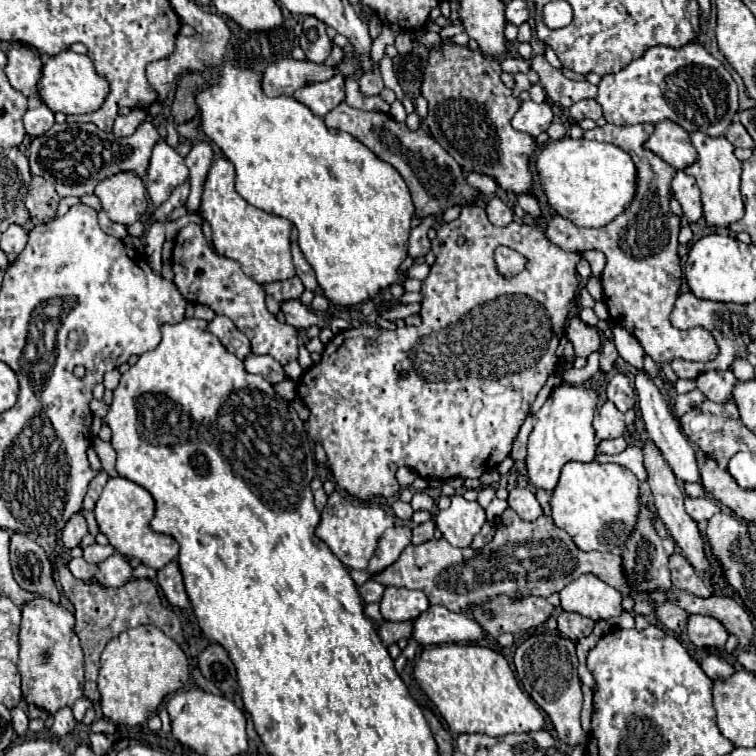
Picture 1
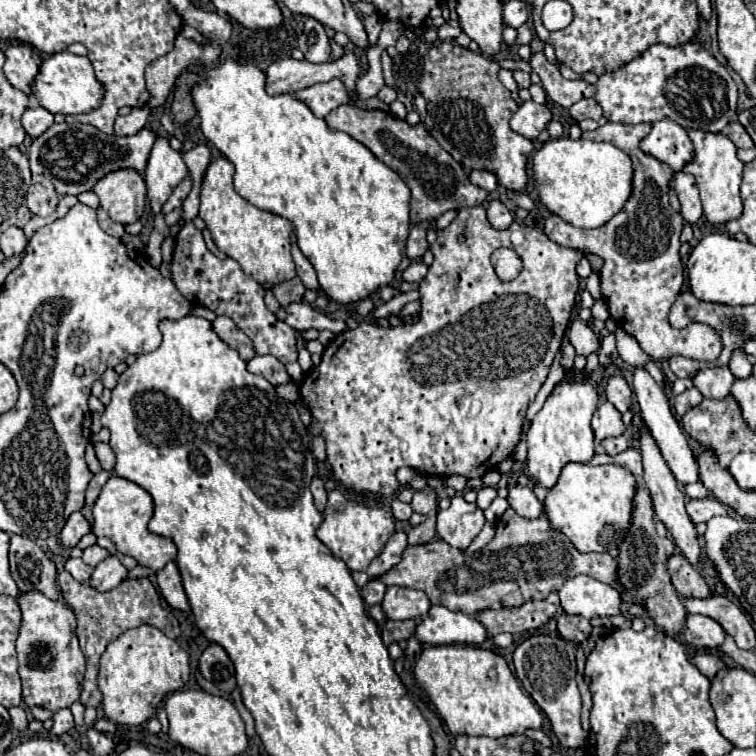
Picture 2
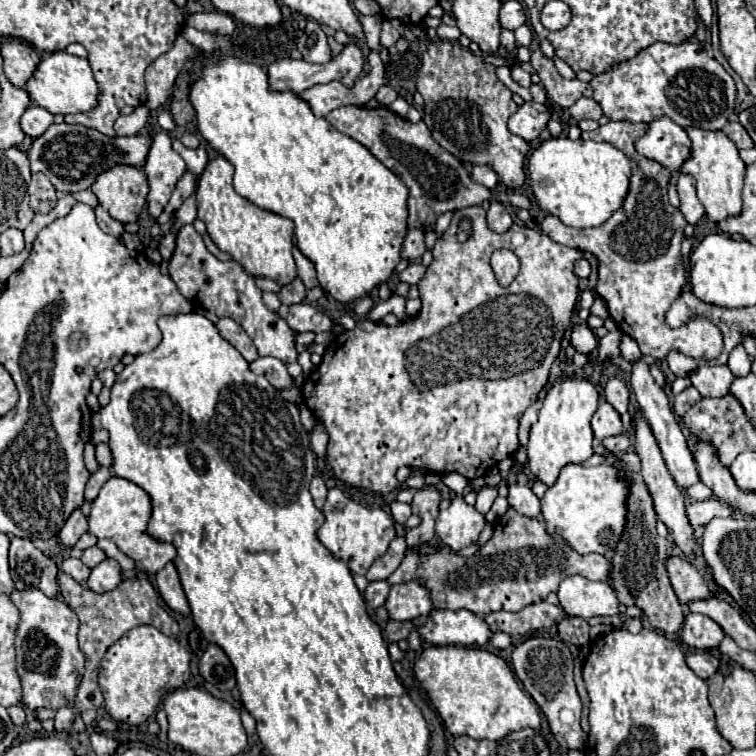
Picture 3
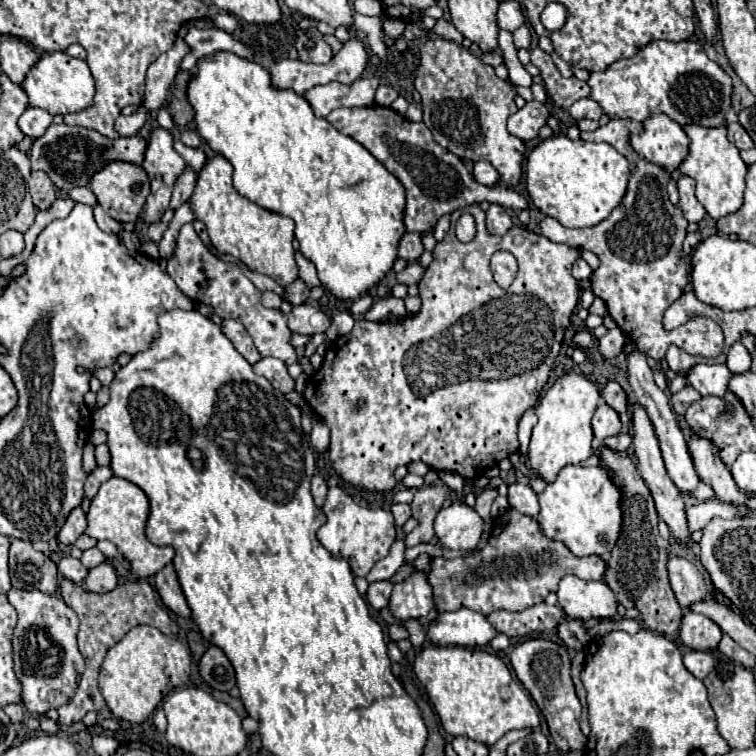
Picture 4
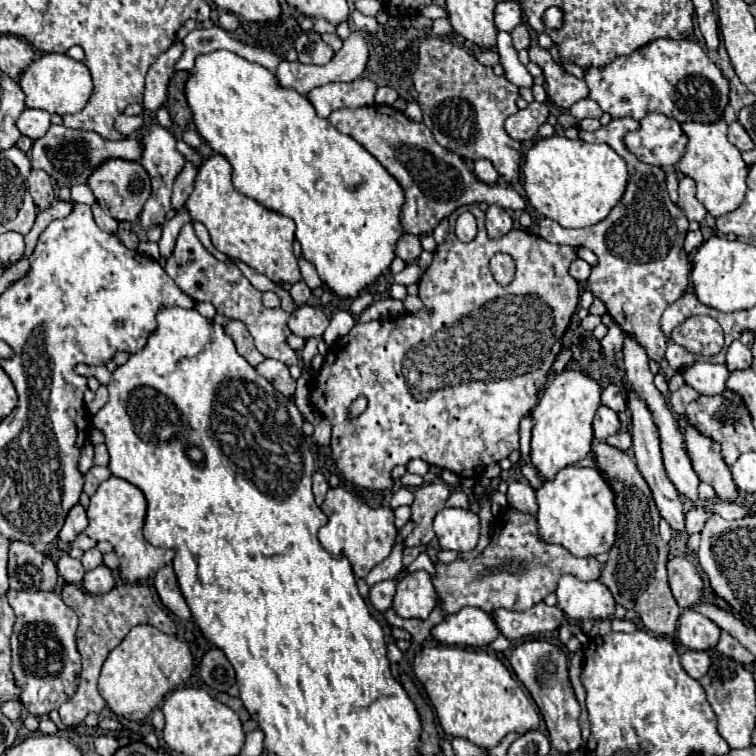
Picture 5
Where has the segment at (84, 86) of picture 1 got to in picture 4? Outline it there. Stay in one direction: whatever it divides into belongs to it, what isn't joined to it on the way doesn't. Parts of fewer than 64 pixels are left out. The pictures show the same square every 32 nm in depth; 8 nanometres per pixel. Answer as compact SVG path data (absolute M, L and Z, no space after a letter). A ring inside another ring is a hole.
M50 52L40 56L40 60L30 68L22 82L24 92L28 94L28 106L44 108L50 114L68 114L80 112L92 104L94 98L94 78L84 60L76 60L66 52Z

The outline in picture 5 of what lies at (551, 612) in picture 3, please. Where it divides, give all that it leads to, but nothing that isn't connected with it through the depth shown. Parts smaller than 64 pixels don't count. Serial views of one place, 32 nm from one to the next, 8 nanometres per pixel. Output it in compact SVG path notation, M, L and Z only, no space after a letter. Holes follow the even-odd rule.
M544 602L524 612L512 612L512 610L500 608L492 616L500 628L500 634L504 634L508 640L520 640L534 634L554 632L566 620L564 612L558 606L546 606Z

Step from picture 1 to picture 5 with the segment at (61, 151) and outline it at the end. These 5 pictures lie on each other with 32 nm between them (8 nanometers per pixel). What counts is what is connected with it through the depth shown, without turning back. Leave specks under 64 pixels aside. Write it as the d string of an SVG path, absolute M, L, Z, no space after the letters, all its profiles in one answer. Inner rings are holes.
M50 126L50 130L34 142L32 146L32 168L40 168L56 178L58 184L84 184L90 172L100 166L108 158L126 158L126 160L140 160L140 142L132 138L124 138L120 142L102 140L94 132L70 130L64 126Z

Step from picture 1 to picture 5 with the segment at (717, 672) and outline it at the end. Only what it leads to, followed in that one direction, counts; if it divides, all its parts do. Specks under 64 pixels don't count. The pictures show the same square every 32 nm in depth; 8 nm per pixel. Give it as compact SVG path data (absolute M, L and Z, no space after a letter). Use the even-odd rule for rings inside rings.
M686 650L680 654L680 664L692 678L702 678L706 670L710 668L710 656L706 652L696 652L696 650Z

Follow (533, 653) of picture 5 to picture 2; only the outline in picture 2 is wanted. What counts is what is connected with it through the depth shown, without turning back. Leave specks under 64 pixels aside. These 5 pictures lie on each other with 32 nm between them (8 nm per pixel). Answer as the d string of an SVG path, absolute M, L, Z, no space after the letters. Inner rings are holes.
M530 636L524 640L512 656L516 676L520 678L526 692L534 698L534 702L548 716L552 730L562 748L584 748L588 742L588 734L580 726L580 692L576 688L576 656L574 646L564 642L562 638L552 636Z

